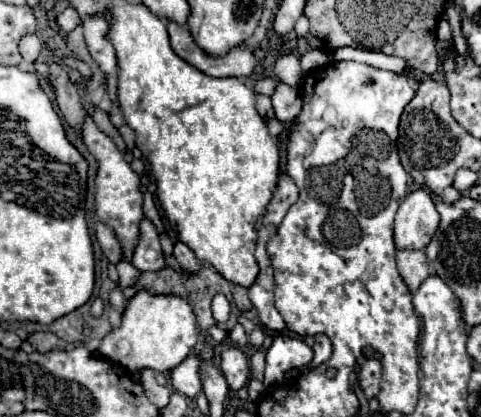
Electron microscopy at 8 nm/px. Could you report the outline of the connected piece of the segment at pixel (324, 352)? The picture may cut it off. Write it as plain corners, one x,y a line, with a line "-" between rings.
316,334
316,344
314,344
314,358
310,368
314,370
314,366
320,366
322,362
326,362
332,354
332,346
330,346
330,338
326,334

